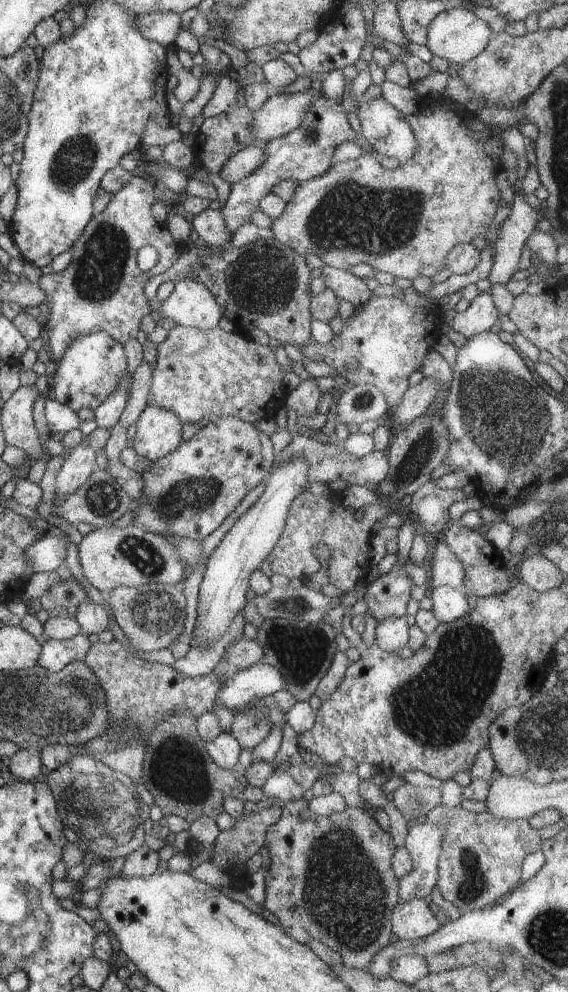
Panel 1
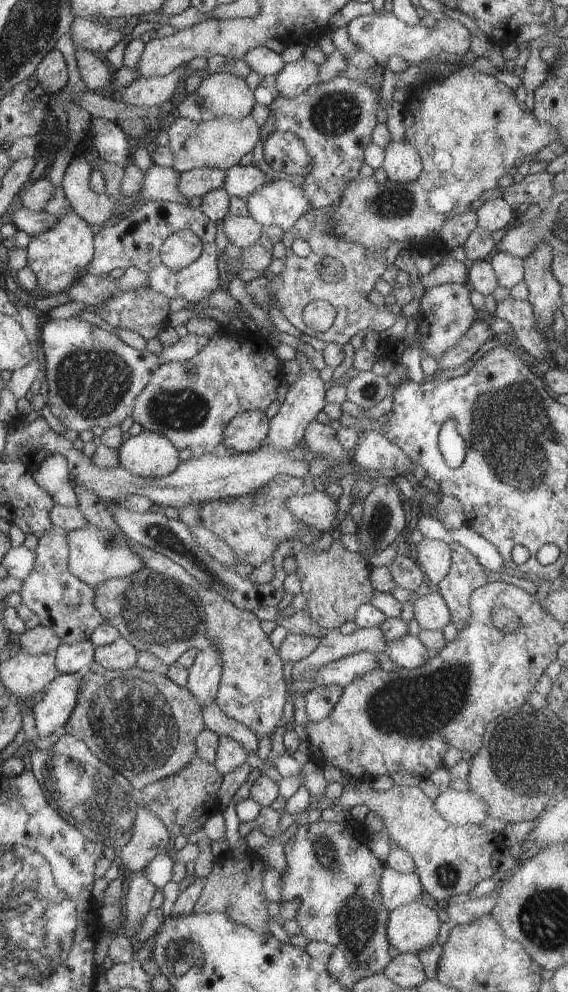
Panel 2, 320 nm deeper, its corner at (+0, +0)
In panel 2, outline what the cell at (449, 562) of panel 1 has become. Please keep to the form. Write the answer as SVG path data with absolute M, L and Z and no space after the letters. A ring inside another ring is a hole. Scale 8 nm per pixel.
M423 538L413 546L413 557L423 570L425 581L435 587L448 574L451 548L444 541Z

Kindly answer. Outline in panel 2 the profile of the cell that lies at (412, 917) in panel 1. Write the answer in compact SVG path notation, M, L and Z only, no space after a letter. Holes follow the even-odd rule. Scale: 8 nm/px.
M423 903L396 907L387 920L388 942L401 953L418 954L436 944L440 922L436 910Z

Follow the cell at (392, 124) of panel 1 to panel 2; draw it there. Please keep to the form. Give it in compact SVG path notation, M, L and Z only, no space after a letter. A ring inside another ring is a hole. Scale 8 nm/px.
M406 138L404 140L391 140L383 148L385 159L382 164L387 180L392 182L414 182L420 176L423 164L420 154Z

